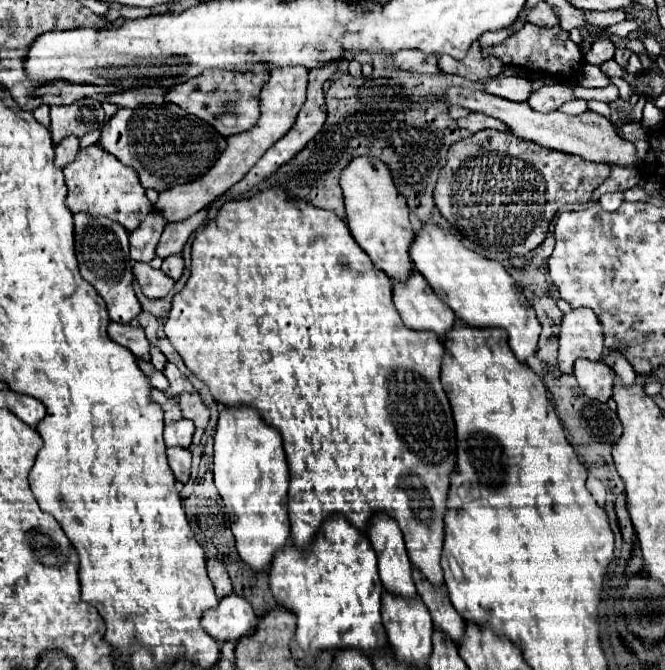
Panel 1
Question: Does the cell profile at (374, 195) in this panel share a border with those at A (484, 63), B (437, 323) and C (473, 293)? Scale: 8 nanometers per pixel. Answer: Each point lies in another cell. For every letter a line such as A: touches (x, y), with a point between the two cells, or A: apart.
A: apart
B: touches (406, 279)
C: touches (409, 252)

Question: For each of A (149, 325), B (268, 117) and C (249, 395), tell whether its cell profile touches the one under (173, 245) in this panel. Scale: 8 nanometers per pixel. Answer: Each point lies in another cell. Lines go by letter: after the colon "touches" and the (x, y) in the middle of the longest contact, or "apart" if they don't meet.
A: apart
B: touches (186, 217)
C: touches (199, 228)

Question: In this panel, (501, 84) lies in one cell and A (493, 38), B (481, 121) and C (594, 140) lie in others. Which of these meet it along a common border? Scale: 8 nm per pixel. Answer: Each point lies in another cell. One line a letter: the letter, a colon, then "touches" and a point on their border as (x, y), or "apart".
A: apart
B: apart
C: touches (504, 97)

